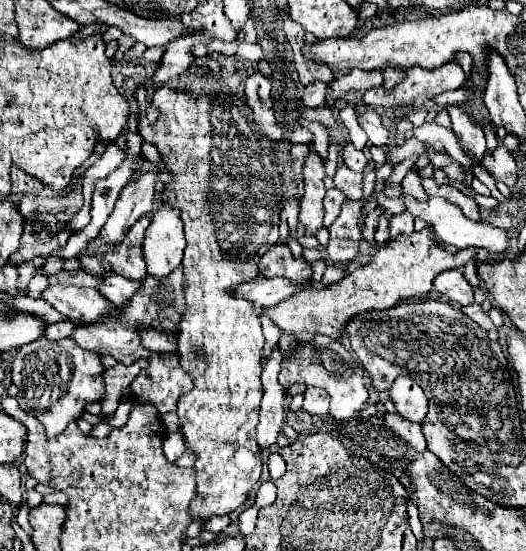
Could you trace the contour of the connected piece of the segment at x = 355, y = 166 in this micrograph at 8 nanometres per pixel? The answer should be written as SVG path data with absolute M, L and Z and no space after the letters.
M345 140L341 144L343 144L343 160L345 160L347 168L351 168L353 172L363 172L363 168L367 166L365 154L359 152L359 150L355 150L355 146L349 140Z

